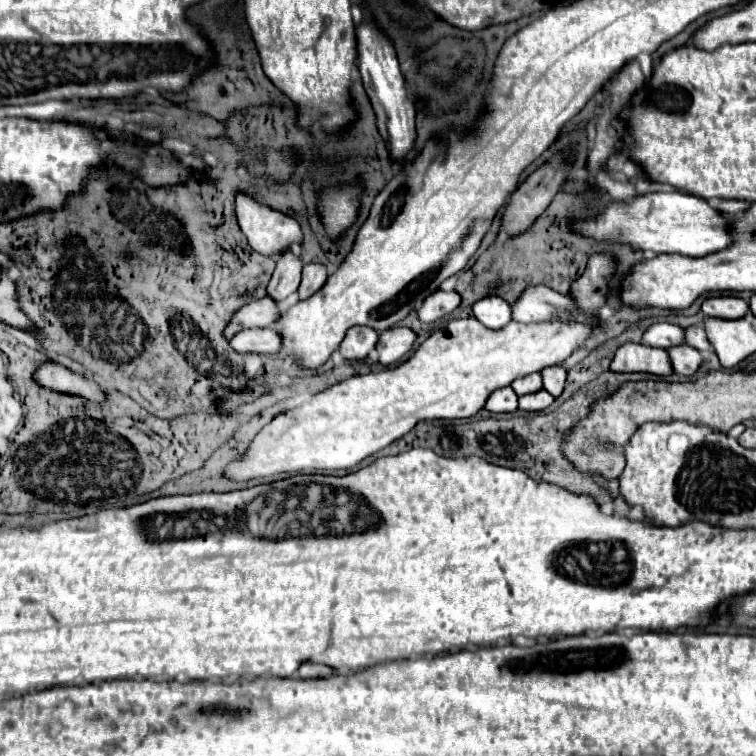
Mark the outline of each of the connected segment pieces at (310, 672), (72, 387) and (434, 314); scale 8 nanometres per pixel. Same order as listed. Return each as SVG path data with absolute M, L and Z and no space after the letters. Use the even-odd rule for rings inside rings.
M304 662L304 664L300 666L298 674L300 674L300 678L328 678L328 676L332 676L332 670L328 670L328 666Z
M54 360L40 362L36 372L32 374L32 380L42 388L50 388L60 394L82 396L96 404L102 404L106 400L104 390L94 380L90 380L84 372L74 370L62 362L54 362Z
M436 290L434 294L430 294L422 308L418 310L418 318L420 322L434 322L446 314L450 314L454 308L458 308L460 304L460 294L454 290Z

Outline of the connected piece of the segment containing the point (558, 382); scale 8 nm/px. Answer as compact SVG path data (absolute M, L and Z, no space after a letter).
M548 366L542 372L544 378L544 390L548 390L554 398L558 398L564 390L564 382L566 382L566 370L562 366Z

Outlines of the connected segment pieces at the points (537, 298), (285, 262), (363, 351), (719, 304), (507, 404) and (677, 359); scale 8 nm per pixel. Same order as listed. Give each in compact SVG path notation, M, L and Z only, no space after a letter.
M532 286L532 290L526 290L524 298L520 298L516 306L512 306L512 320L516 322L550 322L554 318L588 324L594 330L602 328L600 318L588 312L580 312L572 298L556 294L554 290L548 290L548 286Z
M294 250L280 252L276 260L276 270L268 284L268 296L276 298L276 302L286 300L290 294L298 290L300 272L302 272L302 262L294 254Z
M354 326L348 330L340 344L340 354L344 360L364 360L368 352L376 346L378 334L368 326Z
M720 296L720 298L708 298L702 304L702 312L706 318L724 318L724 320L736 320L744 318L744 314L750 310L748 302L734 296Z
M510 386L508 388L500 388L500 390L490 394L490 398L488 398L484 408L488 412L494 412L494 414L514 412L514 410L518 410L518 396L516 396L516 392Z
M674 346L672 350L668 350L668 354L672 360L674 372L682 376L692 376L704 362L702 354L692 346Z

